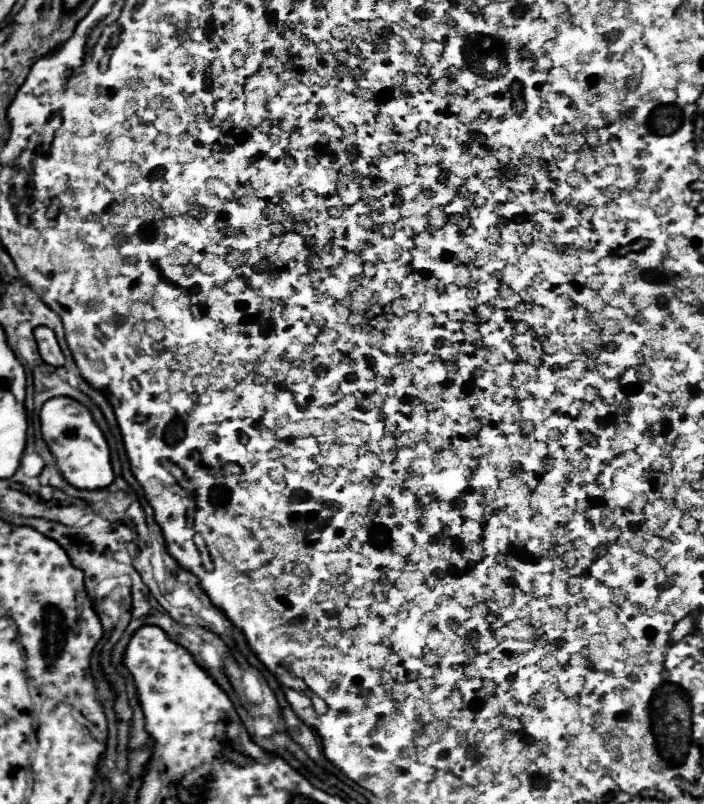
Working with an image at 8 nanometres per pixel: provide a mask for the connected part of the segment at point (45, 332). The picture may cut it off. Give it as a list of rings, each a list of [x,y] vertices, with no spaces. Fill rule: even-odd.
[[[39,326],[33,330],[33,336],[37,340],[37,346],[39,346],[39,354],[41,358],[51,364],[51,366],[63,366],[65,358],[63,358],[63,352],[55,340],[55,332],[45,328],[45,326]]]

